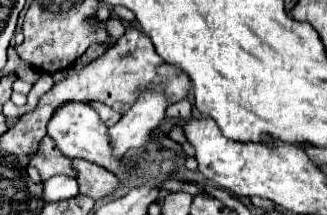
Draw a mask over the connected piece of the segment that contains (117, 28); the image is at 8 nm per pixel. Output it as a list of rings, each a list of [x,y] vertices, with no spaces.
[[[109,17],[107,21],[101,21],[101,23],[105,23],[105,31],[107,31],[111,41],[117,41],[123,35],[123,31],[125,31],[123,23],[117,17]]]

